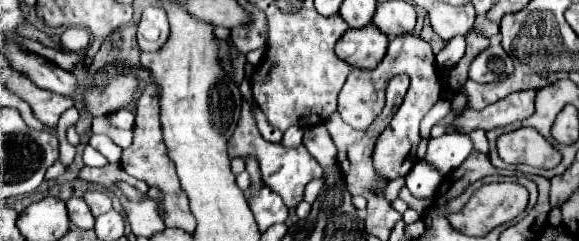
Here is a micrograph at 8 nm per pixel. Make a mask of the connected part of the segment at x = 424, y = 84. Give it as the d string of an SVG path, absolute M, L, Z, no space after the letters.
M412 34L396 36L394 40L390 40L384 60L374 70L390 70L392 76L408 74L408 78L410 78L410 88L404 98L404 104L398 110L398 114L392 118L390 128L382 132L380 140L376 142L374 156L372 156L376 172L380 172L380 176L384 176L386 180L396 180L396 178L404 178L412 170L412 166L418 162L418 156L416 156L416 148L420 142L418 128L420 128L420 122L426 116L426 112L434 106L434 102L436 102L434 98L440 98L442 84L438 80L436 60L434 60L434 52L430 48L430 44Z

